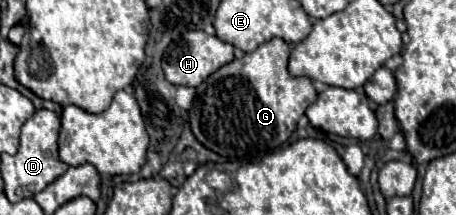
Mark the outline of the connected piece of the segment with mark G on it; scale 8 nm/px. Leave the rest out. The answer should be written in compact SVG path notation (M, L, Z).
M275 37L263 45L259 45L255 51L247 53L241 59L233 59L231 63L217 69L213 75L209 75L199 87L197 97L193 101L193 107L189 109L189 123L193 135L211 151L225 155L229 161L237 163L257 163L267 153L273 153L279 149L295 131L299 117L305 113L305 109L317 99L317 91L313 87L313 81L309 77L291 77L287 71L291 47L283 39Z

